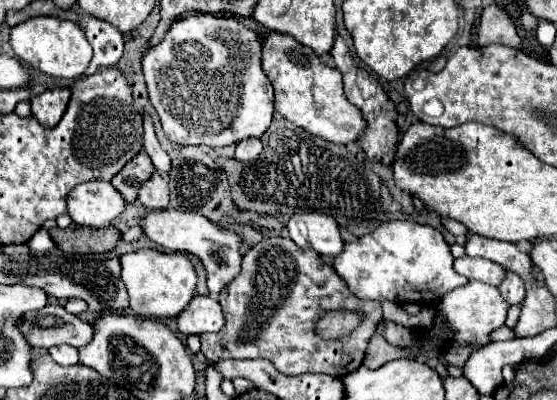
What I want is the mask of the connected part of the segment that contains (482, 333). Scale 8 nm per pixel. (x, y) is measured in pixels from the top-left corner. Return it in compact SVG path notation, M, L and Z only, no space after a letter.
M468 282L466 286L454 288L452 292L444 294L438 304L438 310L448 320L448 326L456 332L454 342L464 344L464 346L466 344L480 344L480 346L488 344L490 340L486 336L504 324L508 308L510 304L500 296L500 290L484 282Z

